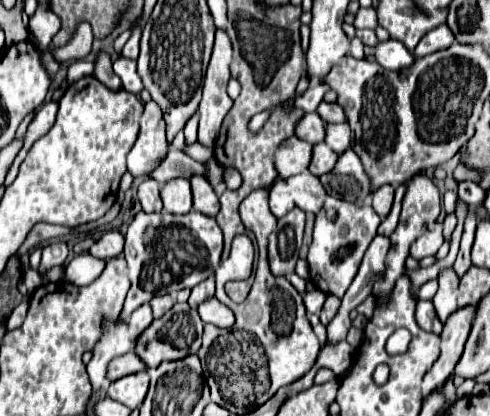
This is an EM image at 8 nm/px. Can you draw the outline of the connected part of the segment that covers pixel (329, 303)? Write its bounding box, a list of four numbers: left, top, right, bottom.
[319,295,341,325]

